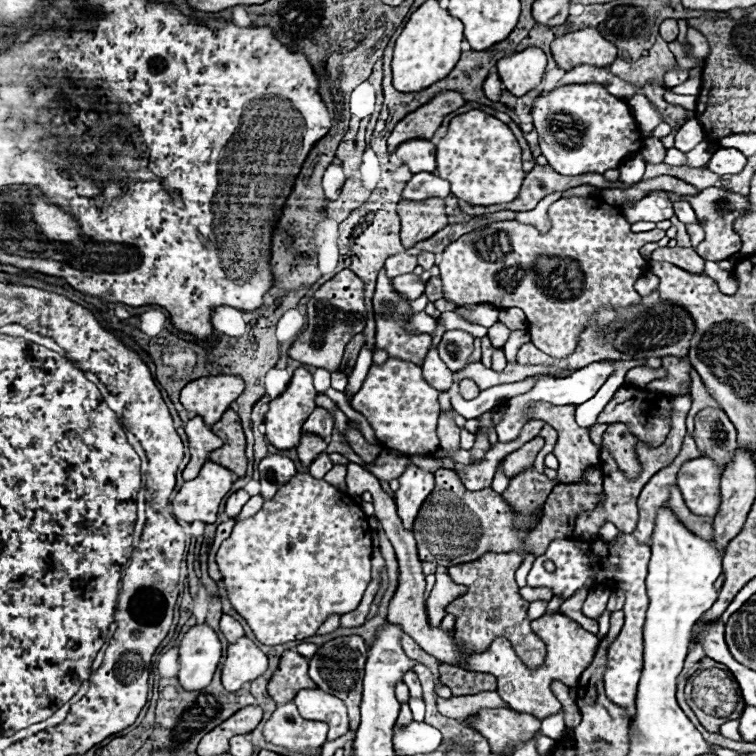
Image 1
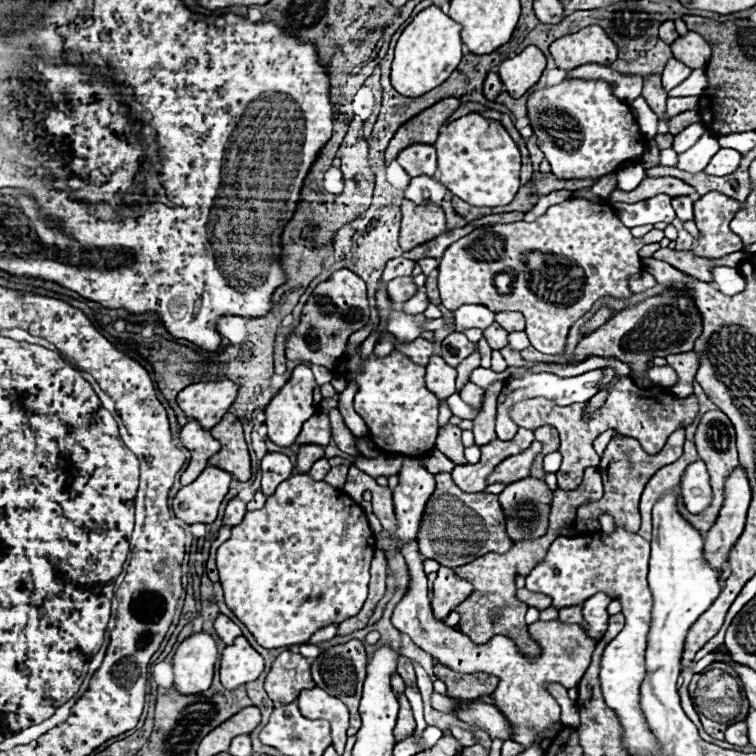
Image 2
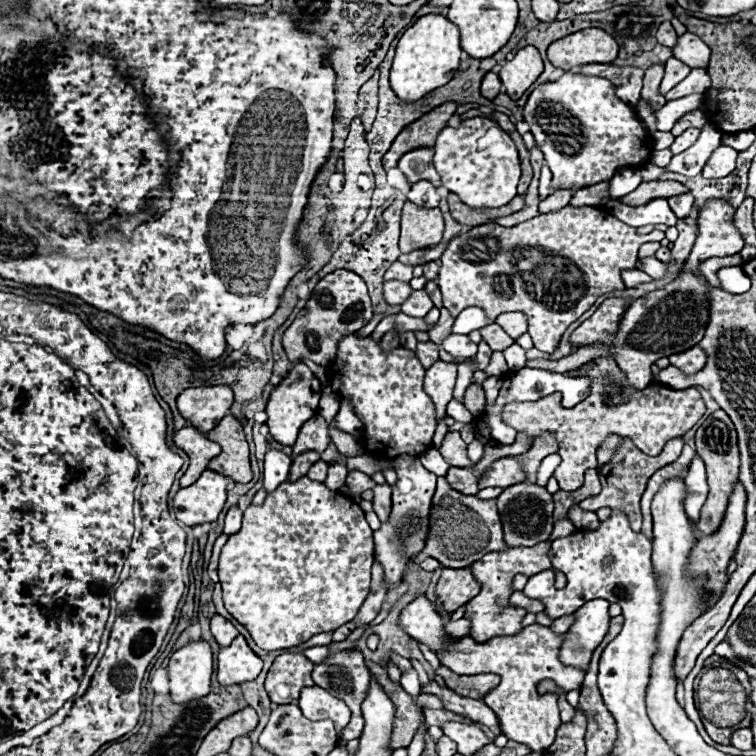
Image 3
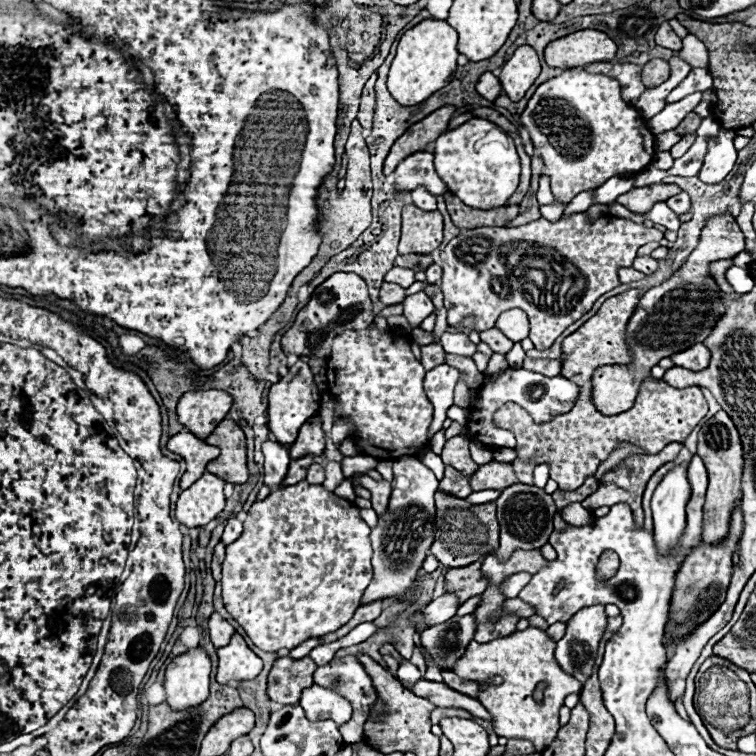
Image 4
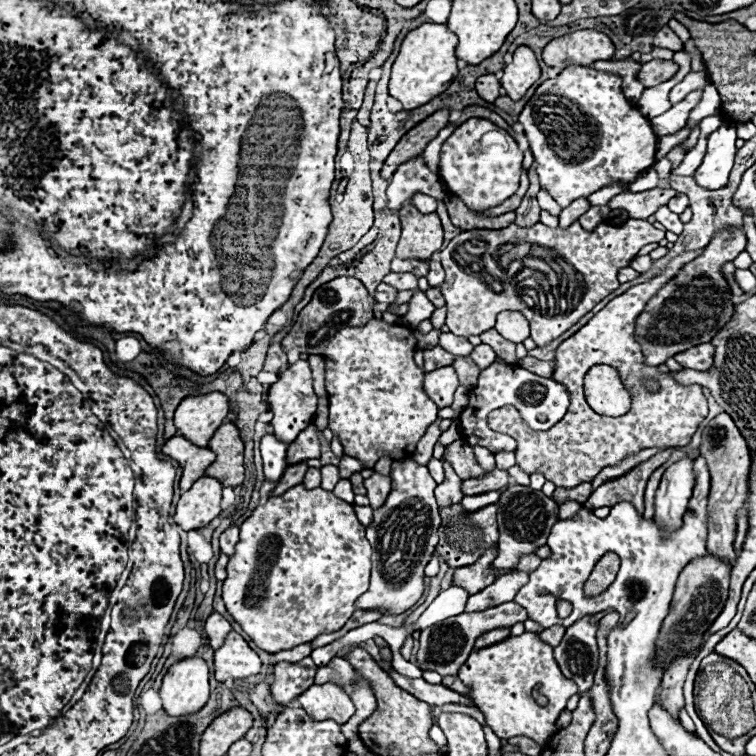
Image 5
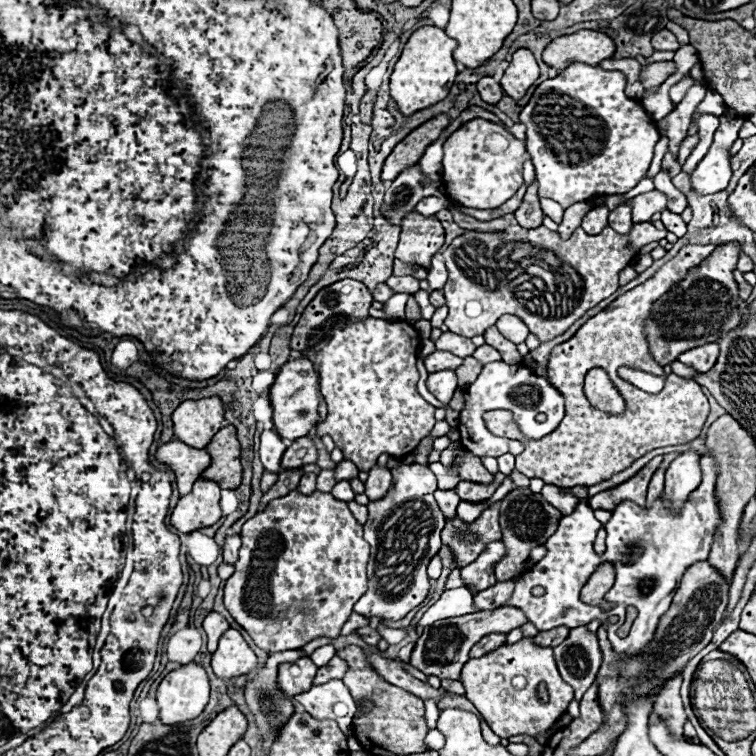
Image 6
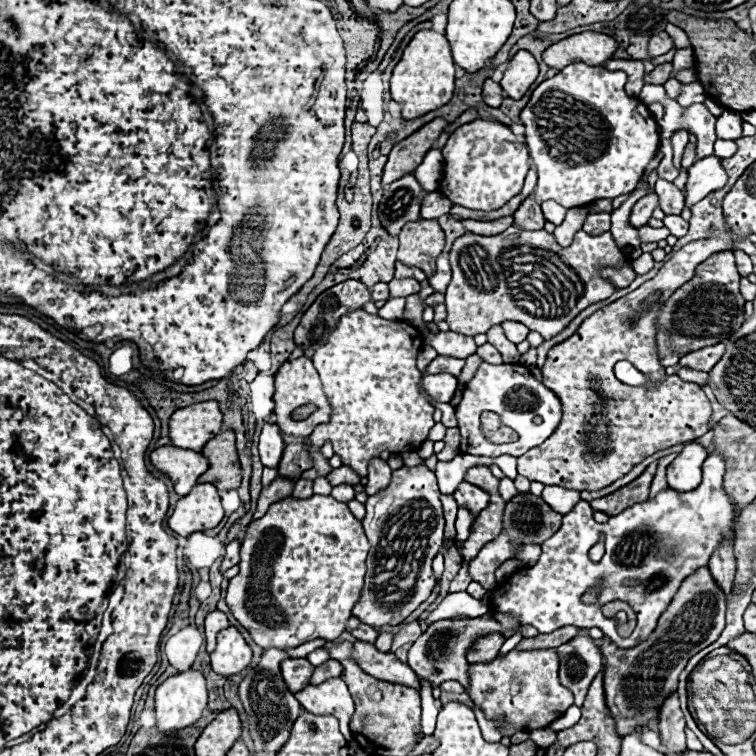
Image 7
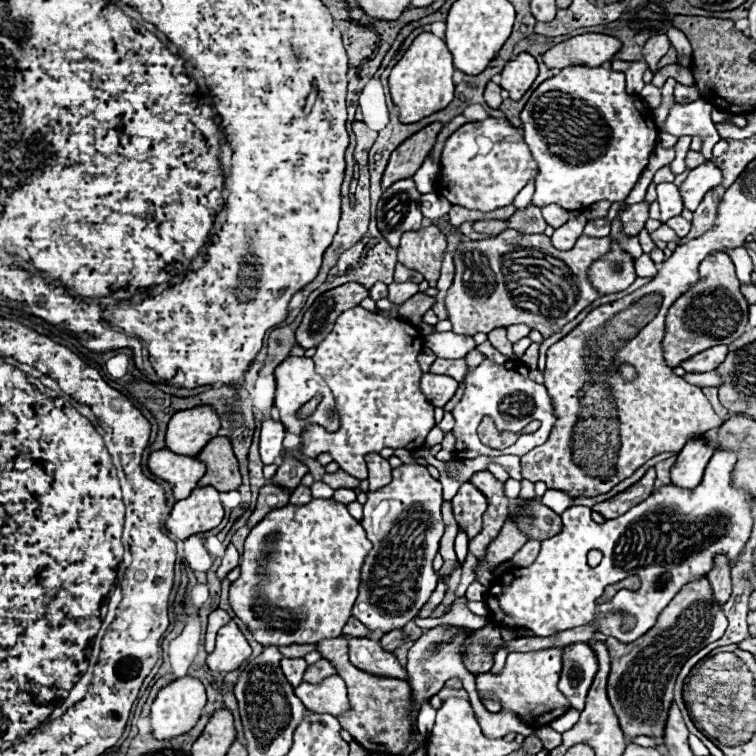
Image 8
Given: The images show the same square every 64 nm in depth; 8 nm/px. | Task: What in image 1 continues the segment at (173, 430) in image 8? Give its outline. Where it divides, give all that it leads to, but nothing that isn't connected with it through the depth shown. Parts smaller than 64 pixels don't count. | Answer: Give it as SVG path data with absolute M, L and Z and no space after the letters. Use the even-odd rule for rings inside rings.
M210 376L188 382L180 392L180 402L188 412L202 416L206 426L222 418L230 404L242 394L244 382L238 376Z

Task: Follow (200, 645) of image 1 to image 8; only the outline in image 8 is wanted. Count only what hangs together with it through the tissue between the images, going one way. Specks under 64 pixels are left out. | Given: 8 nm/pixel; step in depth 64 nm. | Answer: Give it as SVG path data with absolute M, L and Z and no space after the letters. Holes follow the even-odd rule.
M184 676L180 680L170 682L168 686L164 686L158 692L154 704L150 706L152 736L158 738L158 740L170 740L170 738L178 738L178 734L190 732L196 726L204 704L206 704L206 692L204 692L204 686L202 686L200 680Z

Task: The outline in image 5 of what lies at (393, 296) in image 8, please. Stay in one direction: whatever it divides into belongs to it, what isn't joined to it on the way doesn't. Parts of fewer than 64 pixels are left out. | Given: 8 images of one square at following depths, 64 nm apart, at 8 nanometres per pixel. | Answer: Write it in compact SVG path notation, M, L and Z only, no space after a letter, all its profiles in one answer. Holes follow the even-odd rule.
M390 272L386 278L384 278L386 284L394 286L396 290L418 290L418 278L410 272L404 272L404 274L396 274L396 272Z

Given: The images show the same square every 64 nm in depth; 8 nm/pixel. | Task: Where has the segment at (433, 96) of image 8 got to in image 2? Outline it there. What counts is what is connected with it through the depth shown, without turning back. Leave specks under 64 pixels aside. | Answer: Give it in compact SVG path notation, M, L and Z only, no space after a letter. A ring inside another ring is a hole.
M430 6L422 10L398 38L392 62L392 86L402 96L416 98L418 94L426 94L426 90L432 90L434 86L446 82L462 58L460 30L462 26L446 16L440 8Z

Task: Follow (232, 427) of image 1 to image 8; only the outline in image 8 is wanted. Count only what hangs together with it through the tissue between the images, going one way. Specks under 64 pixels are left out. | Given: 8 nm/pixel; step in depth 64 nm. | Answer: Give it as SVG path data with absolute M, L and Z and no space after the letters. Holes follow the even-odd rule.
M212 438L196 458L206 464L206 474L202 476L198 486L214 486L218 492L230 492L240 486L238 460L228 438Z

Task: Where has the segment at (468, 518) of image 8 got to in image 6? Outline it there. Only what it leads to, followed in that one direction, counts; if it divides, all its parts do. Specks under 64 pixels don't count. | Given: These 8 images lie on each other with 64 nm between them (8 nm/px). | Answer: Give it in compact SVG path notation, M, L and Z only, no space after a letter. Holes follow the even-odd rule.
M498 472L498 474L494 476L494 482L492 482L490 486L476 484L476 482L464 482L464 480L462 480L462 482L456 486L456 494L458 494L460 500L464 500L464 502L478 504L478 502L488 500L488 498L494 494L494 490L502 484L504 478L506 478L506 476L504 476L502 472Z

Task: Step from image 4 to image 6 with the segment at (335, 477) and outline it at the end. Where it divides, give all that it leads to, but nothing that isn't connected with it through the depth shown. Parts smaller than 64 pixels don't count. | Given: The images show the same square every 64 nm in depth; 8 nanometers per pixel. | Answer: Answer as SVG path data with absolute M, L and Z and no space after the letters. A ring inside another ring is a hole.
M322 470L322 472L318 474L318 480L316 480L316 490L318 490L318 492L330 492L334 484L336 484L336 480L334 480L332 470Z

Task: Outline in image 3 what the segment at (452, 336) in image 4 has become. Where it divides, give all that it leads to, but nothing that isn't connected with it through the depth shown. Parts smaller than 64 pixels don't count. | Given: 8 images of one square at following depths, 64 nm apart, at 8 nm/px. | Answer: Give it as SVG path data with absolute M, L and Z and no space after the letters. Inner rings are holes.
M450 334L444 338L442 348L454 358L472 358L476 354L476 344L466 334Z

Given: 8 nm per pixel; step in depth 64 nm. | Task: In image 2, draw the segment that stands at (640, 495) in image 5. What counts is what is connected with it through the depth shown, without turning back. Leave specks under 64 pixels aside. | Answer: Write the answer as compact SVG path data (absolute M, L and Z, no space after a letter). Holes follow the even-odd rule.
M676 430L668 438L662 452L650 456L640 448L640 444L624 444L624 436L614 438L608 444L608 448L606 448L606 452L604 452L604 456L600 460L600 466L598 466L598 472L602 474L602 482L604 482L604 496L598 502L592 502L592 504L586 504L586 506L578 508L580 522L576 522L576 532L582 534L582 530L586 530L582 520L588 520L592 516L600 518L600 514L604 514L604 512L610 514L614 518L614 522L618 526L624 526L628 532L638 532L638 528L640 528L638 502L640 502L640 494L642 494L644 486L660 468L664 468L664 466L668 466L668 464L672 464L672 462L676 462L680 458L682 444L684 444L684 430Z

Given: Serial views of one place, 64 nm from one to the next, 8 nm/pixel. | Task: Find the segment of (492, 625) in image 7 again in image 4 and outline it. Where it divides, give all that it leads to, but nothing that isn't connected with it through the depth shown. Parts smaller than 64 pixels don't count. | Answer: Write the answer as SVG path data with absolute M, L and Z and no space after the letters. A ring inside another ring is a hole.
M512 598L512 600L504 602L500 614L514 614L518 618L530 618L534 614L534 610L526 602L522 602L520 598ZM474 614L454 616L442 624L430 626L420 634L424 652L434 660L440 670L452 670L454 662L466 654L468 644L474 638L476 618Z

